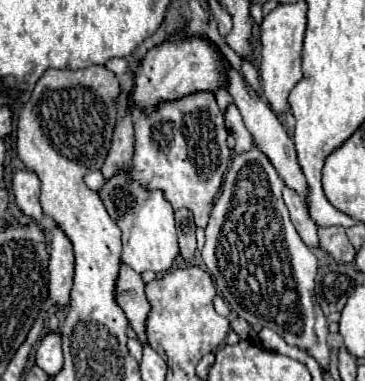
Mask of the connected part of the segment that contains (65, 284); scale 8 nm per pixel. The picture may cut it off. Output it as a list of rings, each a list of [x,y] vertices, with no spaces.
[[[60,227],[50,231],[50,301],[52,305],[64,309],[70,303],[70,289],[74,277],[74,253],[68,237]]]

